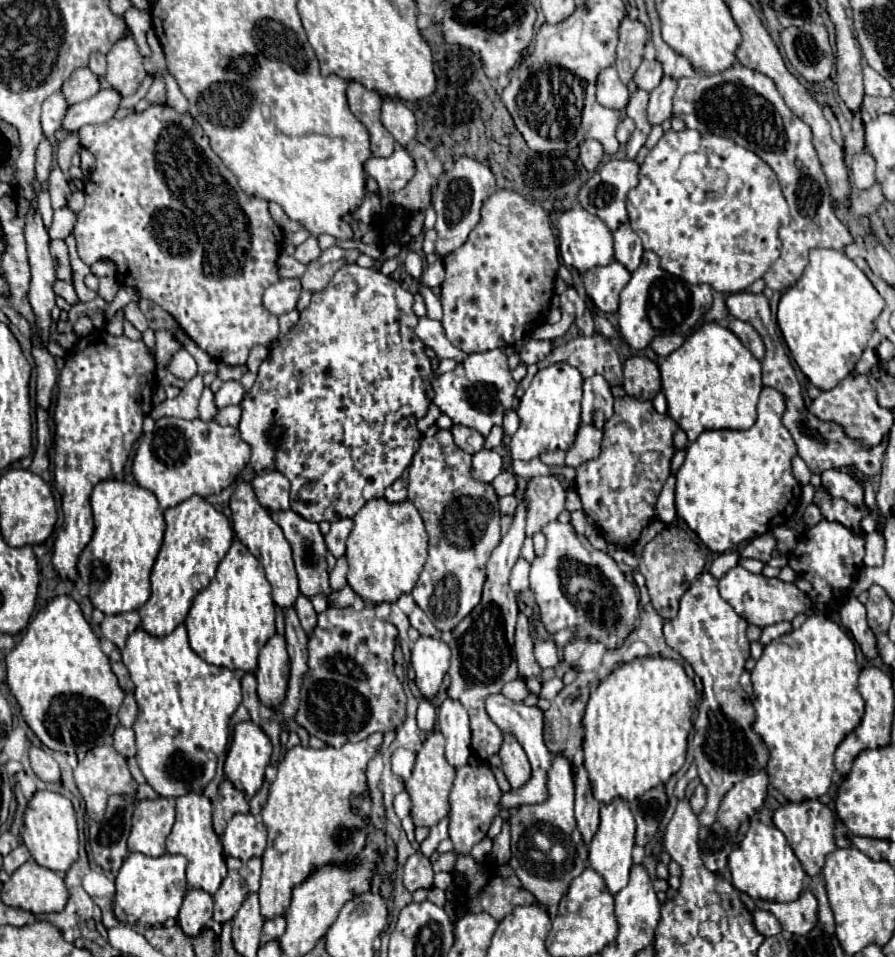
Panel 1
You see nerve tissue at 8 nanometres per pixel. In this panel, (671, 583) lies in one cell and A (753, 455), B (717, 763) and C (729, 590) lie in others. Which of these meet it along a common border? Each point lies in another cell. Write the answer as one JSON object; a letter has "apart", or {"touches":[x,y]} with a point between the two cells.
{"A":{"touches":[700,543]},"B":{"touches":[682,596]},"C":"apart"}

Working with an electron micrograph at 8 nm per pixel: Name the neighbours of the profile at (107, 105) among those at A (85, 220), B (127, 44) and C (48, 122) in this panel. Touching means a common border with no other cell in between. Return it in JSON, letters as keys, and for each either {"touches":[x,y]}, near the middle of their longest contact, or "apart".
{"A":{"touches":[95,123]},"B":{"touches":[114,89]},"C":{"touches":[62,118]}}

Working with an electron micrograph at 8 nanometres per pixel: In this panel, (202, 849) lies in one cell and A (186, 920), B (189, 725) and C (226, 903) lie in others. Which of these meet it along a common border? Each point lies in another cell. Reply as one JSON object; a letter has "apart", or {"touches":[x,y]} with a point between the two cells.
{"A":{"touches":[200,890]},"B":{"touches":[188,793]},"C":{"touches":[224,877]}}

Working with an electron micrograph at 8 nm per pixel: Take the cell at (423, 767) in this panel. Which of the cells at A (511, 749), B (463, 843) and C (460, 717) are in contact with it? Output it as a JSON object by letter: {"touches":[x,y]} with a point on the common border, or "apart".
{"A":"apart","B":{"touches":[450,792]},"C":{"touches":[444,749]}}

